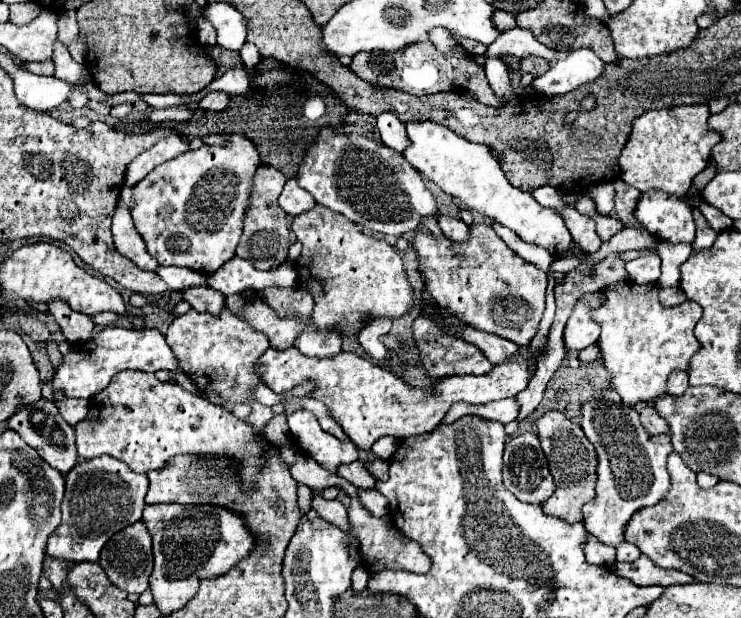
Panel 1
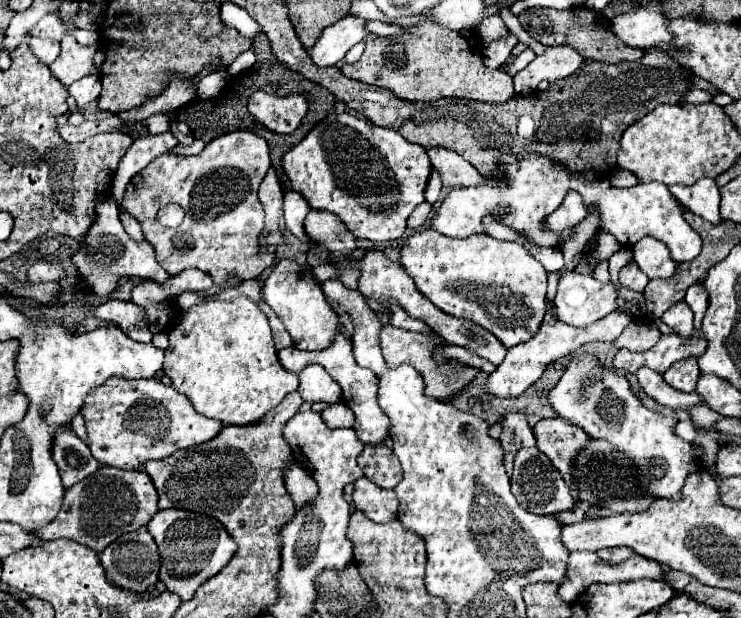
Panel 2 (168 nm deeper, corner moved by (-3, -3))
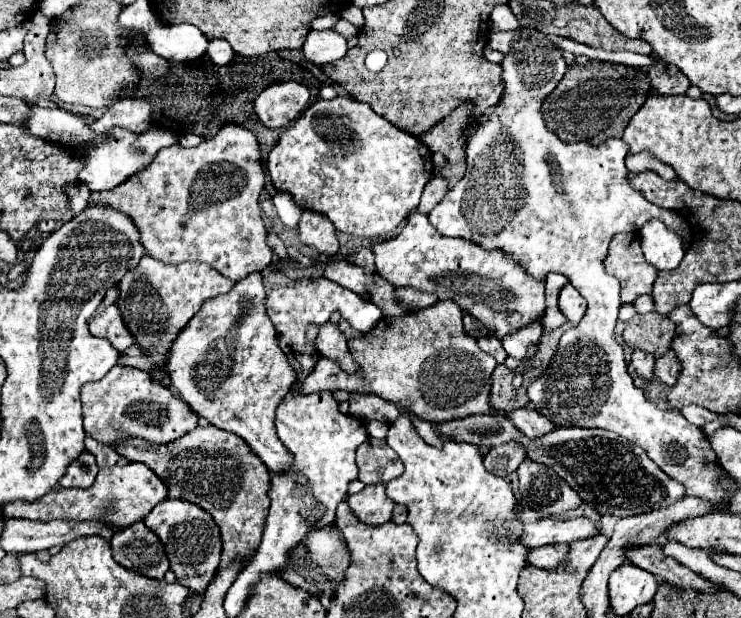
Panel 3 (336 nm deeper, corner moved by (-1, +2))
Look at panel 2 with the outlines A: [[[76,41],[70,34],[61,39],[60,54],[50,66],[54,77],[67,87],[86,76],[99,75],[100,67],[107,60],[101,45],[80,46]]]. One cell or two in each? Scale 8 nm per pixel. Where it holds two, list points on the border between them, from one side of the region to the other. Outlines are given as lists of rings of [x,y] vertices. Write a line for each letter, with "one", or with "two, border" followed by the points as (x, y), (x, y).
A: one

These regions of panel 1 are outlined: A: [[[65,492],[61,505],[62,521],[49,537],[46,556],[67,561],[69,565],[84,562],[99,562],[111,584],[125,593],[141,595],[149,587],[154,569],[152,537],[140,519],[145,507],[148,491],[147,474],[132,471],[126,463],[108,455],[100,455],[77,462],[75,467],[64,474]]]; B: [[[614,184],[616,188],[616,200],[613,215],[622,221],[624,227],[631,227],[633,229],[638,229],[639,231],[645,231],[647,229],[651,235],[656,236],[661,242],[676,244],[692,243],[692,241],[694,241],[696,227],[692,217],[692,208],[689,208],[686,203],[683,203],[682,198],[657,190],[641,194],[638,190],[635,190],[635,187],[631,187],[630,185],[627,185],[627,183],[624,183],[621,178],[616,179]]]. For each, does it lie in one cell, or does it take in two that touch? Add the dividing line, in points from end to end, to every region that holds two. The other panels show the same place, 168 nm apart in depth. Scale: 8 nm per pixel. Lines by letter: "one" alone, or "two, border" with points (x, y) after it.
A: two, border (139, 521), (132, 522), (115, 532), (99, 551), (98, 561)
B: two, border (642, 194), (638, 198), (634, 209), (634, 216), (646, 228)

